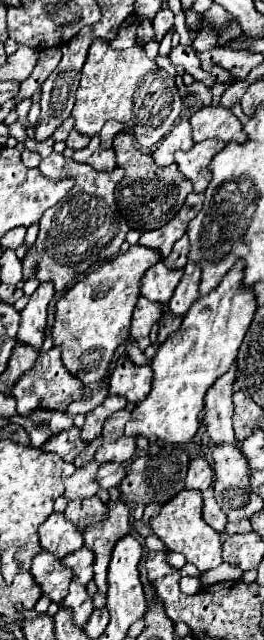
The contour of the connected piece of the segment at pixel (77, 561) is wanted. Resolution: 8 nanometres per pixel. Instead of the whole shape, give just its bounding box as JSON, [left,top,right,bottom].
[62,547,92,585]

